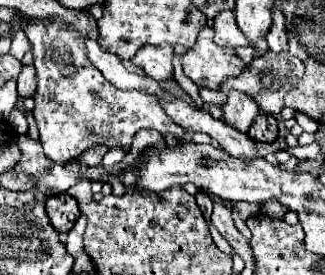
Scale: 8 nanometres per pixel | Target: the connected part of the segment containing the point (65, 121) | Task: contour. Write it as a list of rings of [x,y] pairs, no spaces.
[[[59,18],[35,20],[25,28],[25,34],[31,42],[33,64],[37,70],[33,118],[39,126],[41,144],[49,160],[65,164],[79,158],[91,144],[129,152],[133,136],[143,128],[173,134],[183,142],[185,130],[161,110],[157,100],[141,90],[121,90],[105,80],[105,76],[89,64],[85,50],[77,44],[75,38],[81,38],[81,34],[69,30]]]

